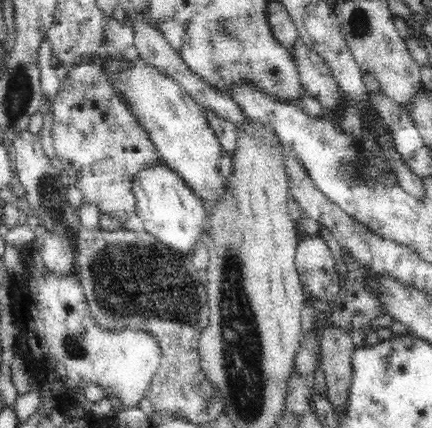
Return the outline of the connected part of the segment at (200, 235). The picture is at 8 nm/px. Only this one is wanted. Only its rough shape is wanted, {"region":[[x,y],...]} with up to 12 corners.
{"region":[[161,162],[132,178],[137,216],[168,248],[207,242],[207,210]]}

